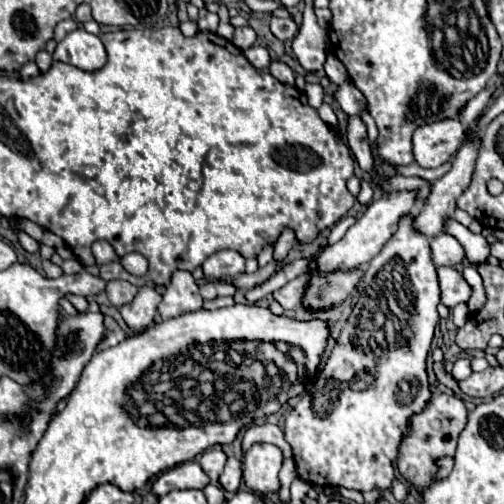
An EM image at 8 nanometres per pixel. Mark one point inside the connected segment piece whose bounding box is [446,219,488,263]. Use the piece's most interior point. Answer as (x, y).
(476, 246)

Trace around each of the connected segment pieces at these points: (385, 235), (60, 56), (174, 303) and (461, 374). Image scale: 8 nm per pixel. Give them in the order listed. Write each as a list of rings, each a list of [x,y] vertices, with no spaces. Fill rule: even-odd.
[[[394,191],[372,201],[362,213],[362,217],[348,229],[348,233],[320,255],[320,259],[316,261],[316,267],[322,271],[366,267],[368,261],[382,249],[382,245],[396,233],[400,219],[412,211],[416,199],[418,199],[418,191]]]
[[[76,29],[56,45],[52,57],[54,61],[62,61],[78,69],[94,71],[106,63],[106,49],[98,35],[92,35],[84,29]]]
[[[174,271],[170,283],[166,285],[166,291],[162,295],[162,303],[158,305],[158,311],[162,319],[178,317],[186,311],[198,311],[202,309],[202,297],[198,293],[198,285],[190,271]]]
[[[468,357],[458,359],[458,361],[454,363],[454,367],[452,367],[452,375],[454,375],[454,379],[456,379],[456,381],[466,379],[468,375],[472,375],[472,365],[470,365],[470,359],[468,359]]]

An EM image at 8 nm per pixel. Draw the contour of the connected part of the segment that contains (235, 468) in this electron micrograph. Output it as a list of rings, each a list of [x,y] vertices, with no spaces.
[[[230,457],[222,475],[220,475],[220,485],[230,493],[236,493],[238,487],[240,487],[240,481],[242,481],[242,469],[240,467],[242,467],[240,461]]]

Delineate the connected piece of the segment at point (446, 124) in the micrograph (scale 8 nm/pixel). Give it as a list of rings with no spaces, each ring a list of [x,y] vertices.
[[[442,119],[418,127],[412,139],[416,163],[426,169],[436,169],[444,165],[458,149],[462,135],[464,129],[458,119]]]

